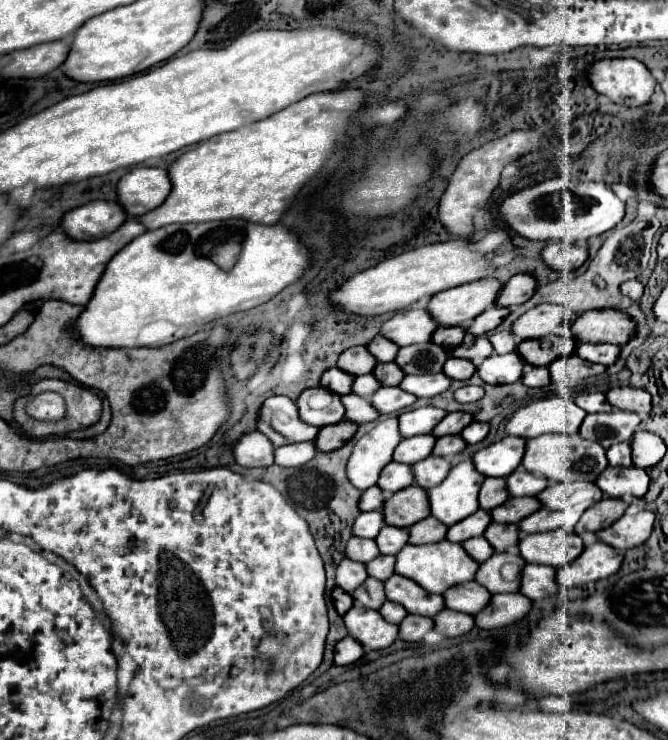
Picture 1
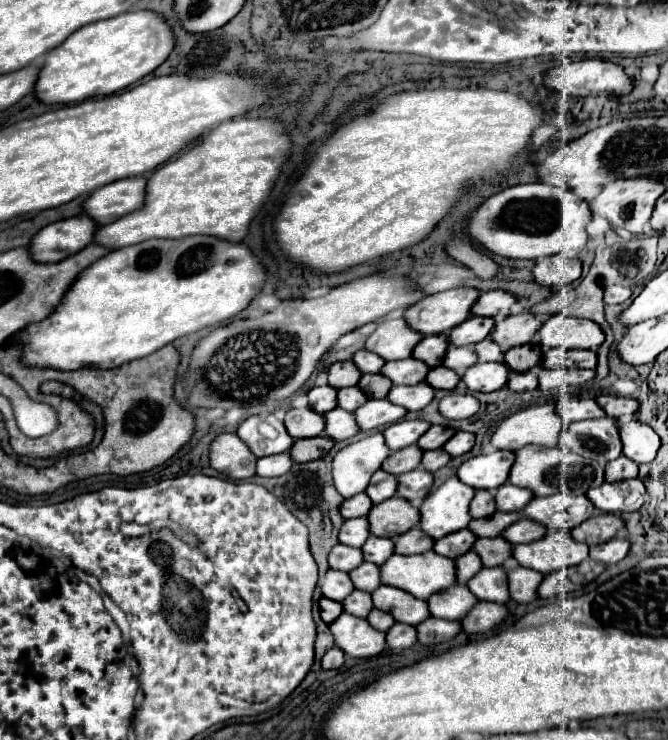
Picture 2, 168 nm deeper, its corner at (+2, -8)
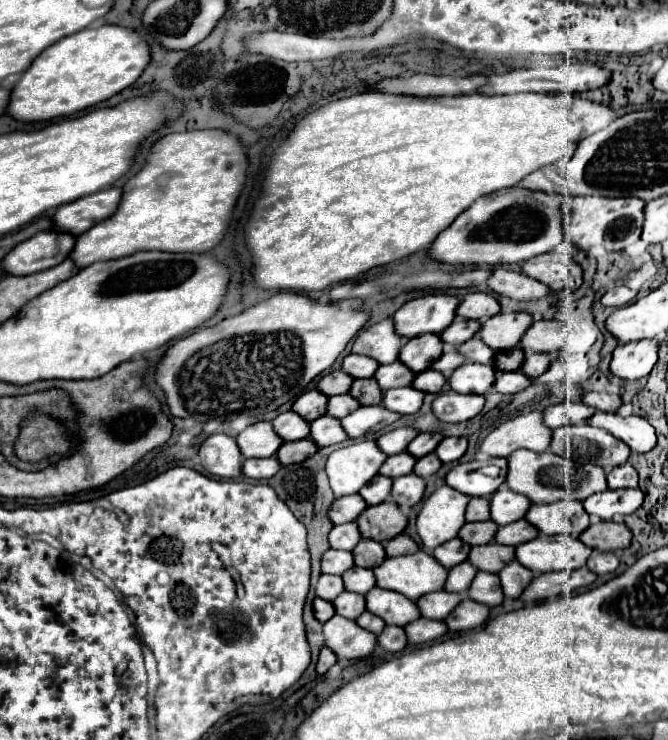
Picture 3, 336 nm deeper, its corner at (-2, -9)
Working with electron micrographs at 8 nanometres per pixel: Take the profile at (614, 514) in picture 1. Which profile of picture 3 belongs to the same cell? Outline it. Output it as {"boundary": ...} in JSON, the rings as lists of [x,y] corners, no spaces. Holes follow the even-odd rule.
{"boundary":[[[599,521],[589,525],[581,537],[585,545],[599,551],[615,551],[625,549],[631,543],[631,531],[625,523],[613,523],[613,521]]]}

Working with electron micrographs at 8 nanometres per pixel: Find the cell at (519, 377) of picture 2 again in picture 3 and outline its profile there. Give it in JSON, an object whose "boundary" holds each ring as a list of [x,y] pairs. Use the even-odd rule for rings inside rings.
{"boundary":[[[497,371],[497,381],[495,381],[495,391],[499,393],[519,393],[527,389],[533,381],[523,373],[523,371]]]}

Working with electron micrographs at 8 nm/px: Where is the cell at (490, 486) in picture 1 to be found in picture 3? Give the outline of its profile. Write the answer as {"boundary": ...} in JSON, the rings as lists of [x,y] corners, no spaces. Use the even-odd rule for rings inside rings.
{"boundary":[[[473,497],[467,505],[467,513],[465,513],[467,521],[487,521],[491,519],[489,515],[489,499],[487,497]]]}

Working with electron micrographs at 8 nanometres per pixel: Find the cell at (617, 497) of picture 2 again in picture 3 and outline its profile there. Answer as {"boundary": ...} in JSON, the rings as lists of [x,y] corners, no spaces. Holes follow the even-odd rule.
{"boundary":[[[639,487],[635,489],[607,489],[603,493],[595,493],[583,501],[585,511],[591,517],[599,517],[603,521],[611,521],[615,515],[631,515],[635,513],[645,495]]]}

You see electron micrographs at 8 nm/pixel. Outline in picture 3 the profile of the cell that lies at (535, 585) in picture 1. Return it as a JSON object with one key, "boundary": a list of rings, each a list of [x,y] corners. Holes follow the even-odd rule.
{"boundary":[[[511,561],[509,565],[505,565],[505,569],[501,569],[499,579],[505,597],[517,599],[527,589],[527,585],[535,579],[535,573],[523,567],[519,561]]]}

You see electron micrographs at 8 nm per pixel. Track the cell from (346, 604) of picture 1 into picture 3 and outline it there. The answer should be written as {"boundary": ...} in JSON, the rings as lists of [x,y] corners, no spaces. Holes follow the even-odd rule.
{"boundary":[[[319,597],[313,601],[313,611],[315,611],[315,617],[317,617],[321,623],[329,621],[329,619],[335,615],[333,603],[329,603],[329,601],[325,601],[325,599],[319,599]]]}

